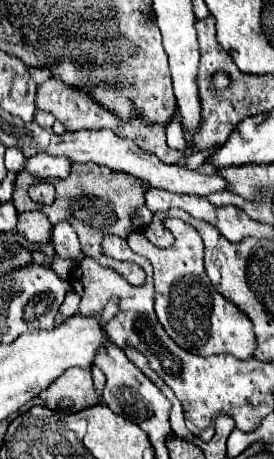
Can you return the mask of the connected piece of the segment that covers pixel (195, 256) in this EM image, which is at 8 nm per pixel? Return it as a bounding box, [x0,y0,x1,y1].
[128,218,256,360]

